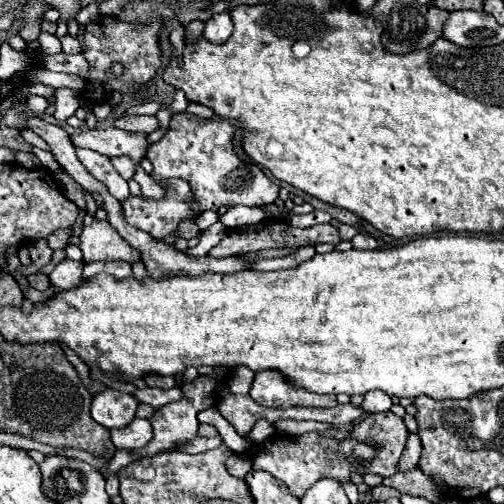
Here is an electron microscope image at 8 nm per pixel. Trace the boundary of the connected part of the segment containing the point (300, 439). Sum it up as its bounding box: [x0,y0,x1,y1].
[249,432,375,498]

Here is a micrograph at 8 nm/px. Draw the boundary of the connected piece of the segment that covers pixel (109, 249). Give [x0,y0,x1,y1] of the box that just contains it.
[81,220,141,264]

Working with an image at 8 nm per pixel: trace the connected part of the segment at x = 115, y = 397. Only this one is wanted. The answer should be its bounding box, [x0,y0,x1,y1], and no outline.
[91,388,137,428]

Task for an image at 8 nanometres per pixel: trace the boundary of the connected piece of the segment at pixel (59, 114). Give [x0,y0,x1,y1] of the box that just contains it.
[55,88,79,122]

